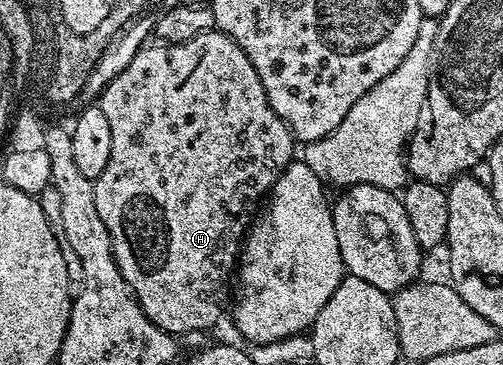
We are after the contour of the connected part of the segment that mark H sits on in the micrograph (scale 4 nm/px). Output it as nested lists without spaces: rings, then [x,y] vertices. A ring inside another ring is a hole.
[[[213,28],[194,36],[194,40],[155,45],[141,48],[130,60],[129,66],[105,85],[98,99],[102,112],[106,112],[106,121],[110,123],[111,143],[110,164],[106,164],[106,172],[102,172],[102,176],[94,179],[94,206],[98,208],[98,216],[102,216],[102,224],[106,224],[106,232],[110,232],[114,260],[126,284],[130,284],[142,312],[146,312],[148,319],[158,328],[170,335],[181,336],[196,334],[199,330],[208,330],[219,324],[224,305],[230,302],[230,287],[238,266],[238,255],[254,215],[261,209],[280,171],[294,161],[295,154],[292,153],[298,150],[298,143],[292,137],[290,127],[277,116],[274,108],[270,108],[270,100],[266,100],[266,92],[254,64],[250,64],[246,52],[242,52],[233,38]]]

